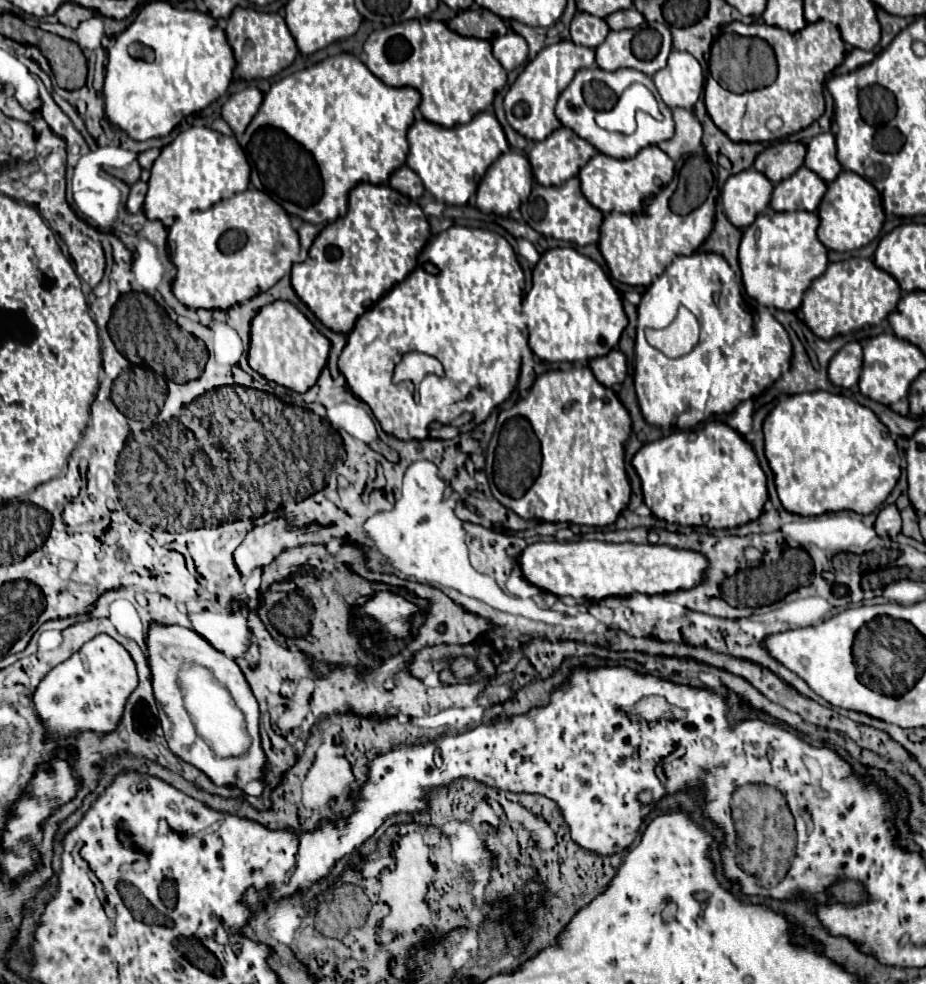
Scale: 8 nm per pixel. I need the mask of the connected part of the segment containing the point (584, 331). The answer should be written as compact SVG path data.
M553 248L541 256L537 266L533 268L531 292L523 300L523 314L527 318L529 346L533 354L539 356L543 362L585 364L591 358L605 356L617 346L619 336L627 326L627 316L623 312L621 298L607 274L597 262L579 254L575 248Z

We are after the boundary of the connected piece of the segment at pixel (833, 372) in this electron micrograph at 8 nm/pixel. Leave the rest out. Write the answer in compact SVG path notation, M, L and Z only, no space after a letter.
M849 342L829 362L829 382L851 388L857 384L857 376L861 376L861 346L859 342Z

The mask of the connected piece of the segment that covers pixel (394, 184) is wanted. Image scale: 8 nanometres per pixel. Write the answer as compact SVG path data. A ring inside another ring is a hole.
M403 166L397 172L393 172L393 176L389 178L389 186L413 200L417 200L425 192L421 178L409 166Z

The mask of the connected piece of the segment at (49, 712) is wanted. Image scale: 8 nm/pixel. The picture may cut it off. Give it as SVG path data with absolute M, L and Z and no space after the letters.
M99 634L85 642L69 660L57 664L35 688L33 704L47 736L73 736L77 732L115 732L127 698L137 688L135 662L111 636Z

